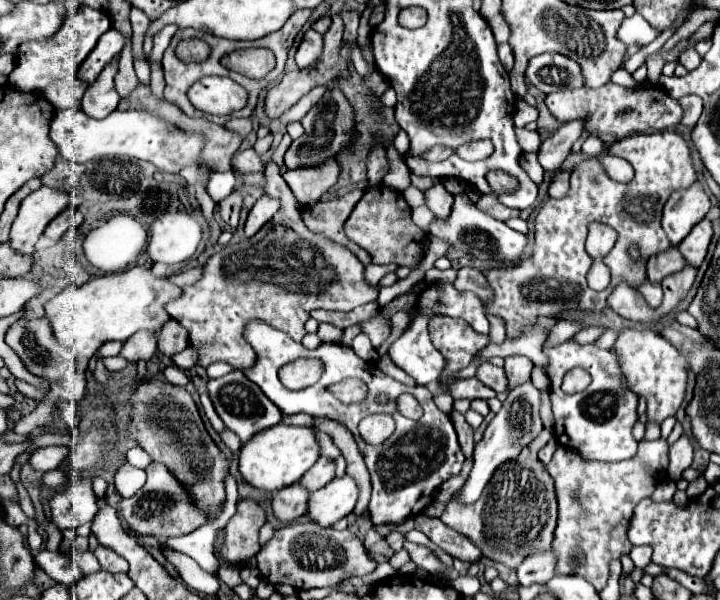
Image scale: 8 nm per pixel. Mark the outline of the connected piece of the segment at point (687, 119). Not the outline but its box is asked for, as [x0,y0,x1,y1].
[678,95,702,127]

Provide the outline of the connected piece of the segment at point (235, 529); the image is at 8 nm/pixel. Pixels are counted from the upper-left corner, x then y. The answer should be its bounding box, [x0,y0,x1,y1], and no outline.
[218,499,266,565]

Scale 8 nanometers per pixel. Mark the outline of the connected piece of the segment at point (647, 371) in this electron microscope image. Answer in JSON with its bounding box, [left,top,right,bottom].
[614,329,688,423]

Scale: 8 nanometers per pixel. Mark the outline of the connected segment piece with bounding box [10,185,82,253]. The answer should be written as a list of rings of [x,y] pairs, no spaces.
[[[42,185],[38,191],[32,191],[20,205],[20,211],[18,211],[18,217],[14,219],[14,225],[12,225],[12,231],[10,231],[10,245],[16,249],[16,251],[22,251],[22,253],[34,253],[34,245],[36,241],[40,239],[40,235],[44,233],[46,225],[56,217],[60,215],[68,205],[80,205],[82,199],[76,197],[76,195],[70,195],[70,193],[64,193],[60,189],[52,189],[52,187],[46,187]]]

